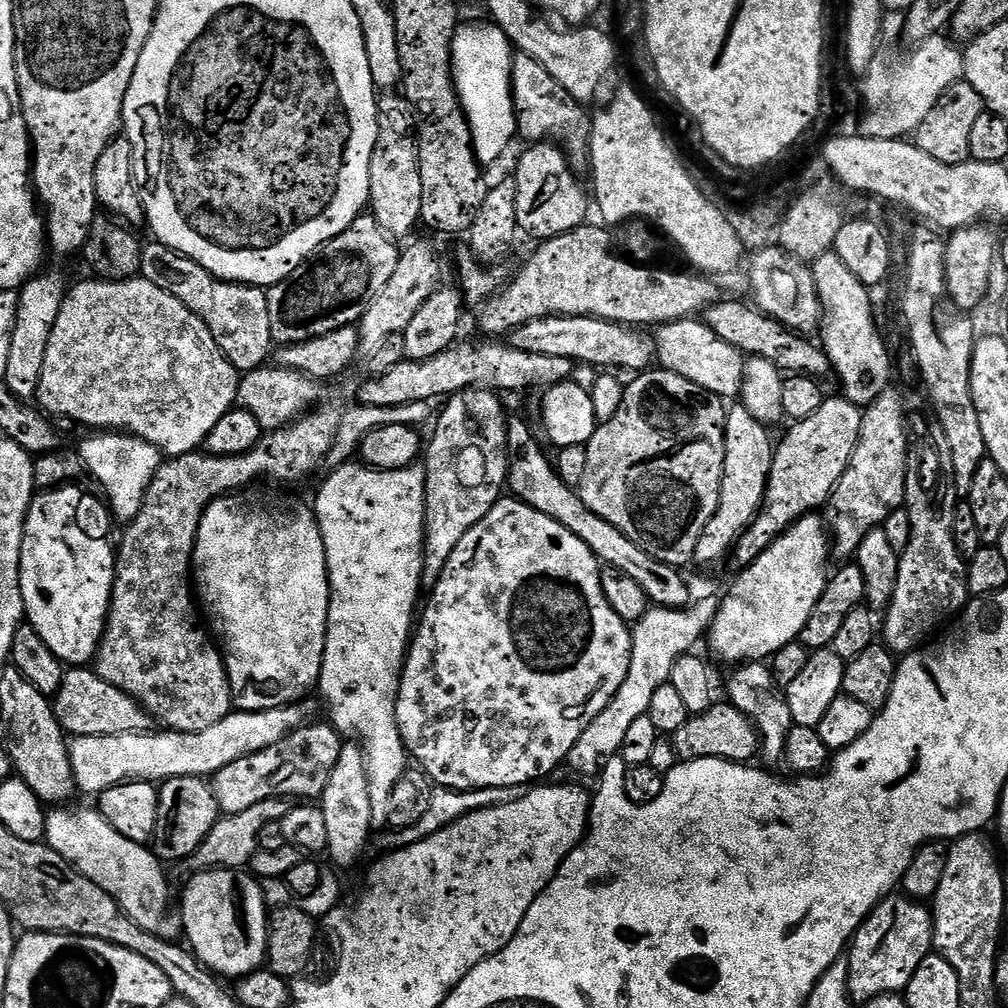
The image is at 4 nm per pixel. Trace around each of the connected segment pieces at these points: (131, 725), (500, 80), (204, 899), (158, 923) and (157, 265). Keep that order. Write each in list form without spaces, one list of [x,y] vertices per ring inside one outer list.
[[[72,666],[64,673],[63,684],[54,697],[56,717],[69,737],[89,736],[102,738],[114,734],[134,734],[147,732],[150,717],[142,705],[118,686],[103,680],[88,666]]]
[[[485,22],[485,24],[467,24],[461,23],[456,29],[452,39],[452,76],[456,79],[456,89],[460,95],[460,105],[464,108],[464,116],[468,119],[468,125],[472,131],[472,148],[476,152],[476,158],[481,165],[488,166],[495,160],[500,160],[504,156],[504,151],[512,144],[512,139],[517,139],[518,129],[516,126],[516,106],[512,101],[512,61],[514,59],[514,45],[506,38],[504,31],[497,24]]]
[[[206,868],[195,875],[184,892],[182,922],[185,935],[188,934],[187,943],[196,959],[217,977],[229,976],[232,982],[261,971],[268,958],[270,919],[261,881],[235,868]]]
[[[56,806],[47,813],[48,821],[44,831],[46,843],[66,862],[70,862],[86,878],[90,878],[92,884],[102,886],[106,894],[110,894],[120,904],[120,908],[131,920],[138,922],[142,930],[153,932],[155,936],[163,936],[166,940],[176,940],[181,935],[182,924],[168,913],[168,876],[164,873],[165,865],[155,855],[151,847],[130,842],[95,807],[72,808],[73,806]]]
[[[151,243],[144,244],[140,276],[154,282],[154,286],[174,294],[178,302],[185,304],[207,326],[210,334],[214,334],[214,342],[218,342],[237,373],[265,367],[274,352],[267,291],[251,284],[233,284],[220,280],[198,266],[198,262],[189,256],[183,256],[165,244]]]

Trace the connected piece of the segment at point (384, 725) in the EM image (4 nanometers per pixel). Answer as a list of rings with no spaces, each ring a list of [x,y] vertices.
[[[349,462],[335,470],[329,471],[328,474],[328,481],[321,486],[320,493],[316,496],[316,504],[314,503],[316,521],[320,527],[320,533],[324,539],[324,549],[326,550],[328,585],[332,591],[332,601],[328,611],[328,633],[326,634],[326,646],[324,647],[324,661],[322,662],[322,670],[318,681],[318,692],[324,695],[325,702],[328,703],[329,708],[332,710],[330,720],[336,731],[345,737],[355,738],[363,744],[365,756],[368,759],[372,822],[373,825],[384,826],[388,824],[390,794],[394,794],[394,786],[398,786],[398,780],[402,778],[402,774],[410,764],[410,753],[404,747],[402,734],[398,730],[398,722],[396,721],[396,695],[400,689],[400,673],[404,670],[404,661],[408,655],[408,645],[414,635],[414,617],[418,612],[416,599],[419,598],[420,592],[422,593],[422,581],[424,578],[424,470],[423,467],[413,466],[402,470],[382,472],[378,468],[370,468],[360,462]]]

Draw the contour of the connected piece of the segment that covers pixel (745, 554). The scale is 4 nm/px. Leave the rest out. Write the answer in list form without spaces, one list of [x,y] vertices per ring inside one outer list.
[[[836,394],[836,397],[825,399],[825,402],[822,406],[818,406],[818,410],[814,410],[814,414],[810,414],[810,418],[806,418],[805,420],[795,421],[791,425],[792,429],[789,430],[788,433],[785,434],[781,440],[778,440],[778,443],[775,445],[773,454],[772,454],[772,469],[770,470],[770,478],[768,479],[768,493],[764,495],[764,504],[760,507],[760,513],[756,515],[756,521],[747,528],[747,530],[740,535],[739,542],[736,543],[734,549],[734,560],[736,556],[736,564],[737,569],[743,570],[749,568],[752,563],[757,560],[759,556],[761,556],[764,551],[769,548],[778,539],[779,536],[783,536],[785,532],[788,531],[792,525],[797,524],[804,516],[811,516],[817,510],[816,508],[820,508],[829,503],[832,499],[832,491],[840,485],[840,479],[842,478],[842,474],[846,469],[848,469],[848,464],[852,461],[852,455],[854,454],[854,450],[856,449],[856,443],[858,442],[858,438],[860,437],[860,431],[862,430],[862,418],[864,417],[862,409],[860,409],[857,404],[851,404],[849,400],[845,400],[843,395]]]

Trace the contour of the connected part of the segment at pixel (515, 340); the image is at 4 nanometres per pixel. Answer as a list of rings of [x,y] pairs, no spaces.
[[[547,316],[541,320],[534,322],[526,322],[526,326],[522,326],[517,332],[511,333],[510,343],[512,343],[518,350],[526,350],[530,354],[550,354],[550,358],[570,358],[577,365],[593,364],[594,367],[600,368],[596,370],[620,370],[616,368],[629,368],[632,374],[639,374],[645,370],[653,367],[654,361],[657,359],[656,346],[651,335],[643,336],[643,331],[633,330],[631,327],[622,324],[613,324],[611,320],[599,320],[593,316]]]

